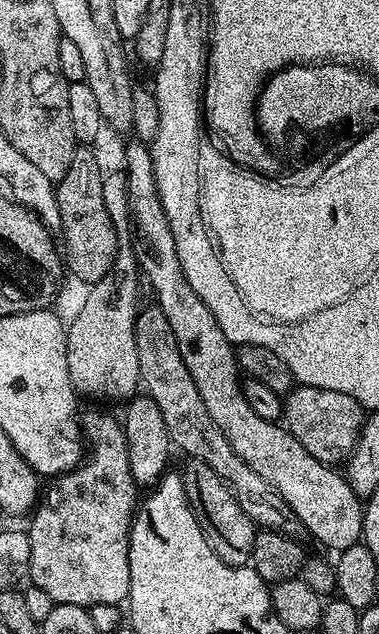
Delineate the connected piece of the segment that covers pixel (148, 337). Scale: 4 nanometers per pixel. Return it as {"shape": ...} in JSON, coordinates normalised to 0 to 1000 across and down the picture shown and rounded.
{"shape":[[[412,481],[375,483],[354,506],[356,546],[364,550],[369,603],[396,629],[420,639],[430,650],[430,664],[441,664],[446,697],[459,707],[491,711],[491,719],[536,727],[536,733],[557,733],[567,746],[615,774],[625,793],[652,809],[652,815],[689,834],[728,834],[744,841],[773,841],[789,826],[778,809],[720,773],[715,763],[694,759],[631,715],[604,699],[604,691],[557,664],[557,651],[546,651],[546,639],[536,639],[536,626],[525,626],[525,614],[515,614],[515,601],[504,588],[493,588],[493,576],[483,576],[483,563],[472,563],[472,550],[462,544],[462,525],[451,525],[451,506],[441,506],[430,487]]]}

